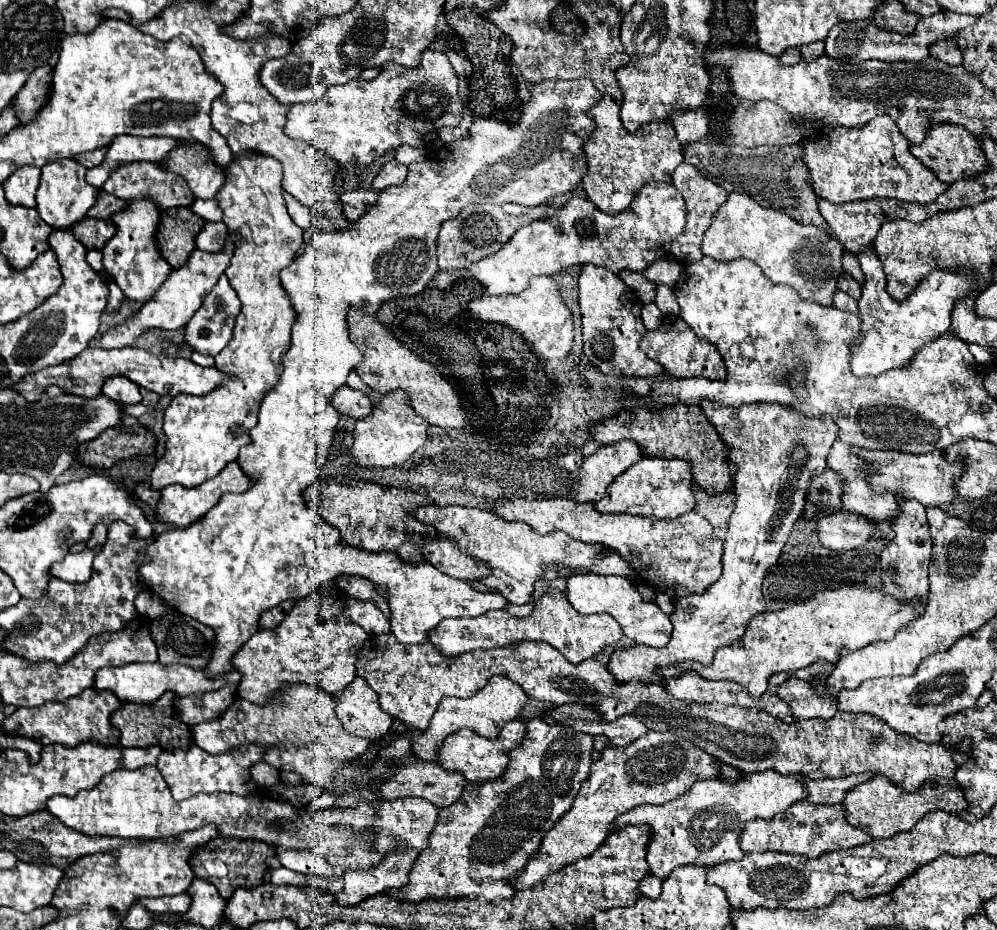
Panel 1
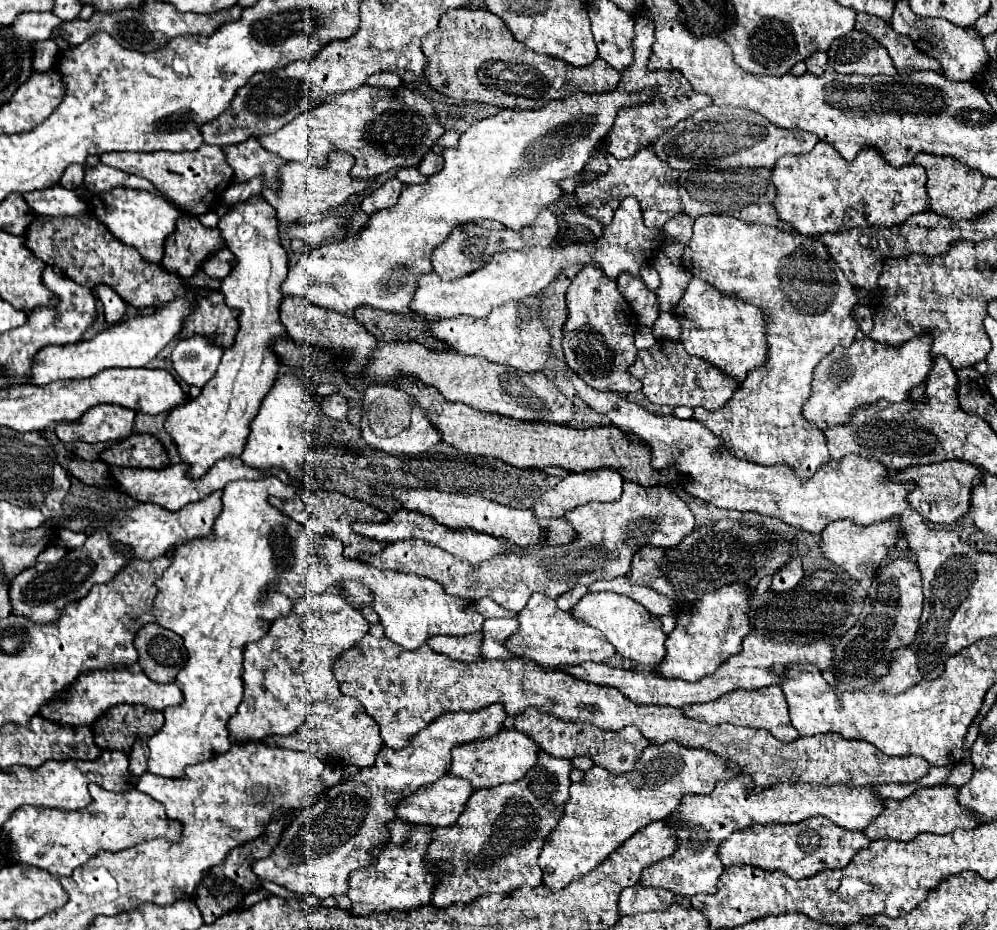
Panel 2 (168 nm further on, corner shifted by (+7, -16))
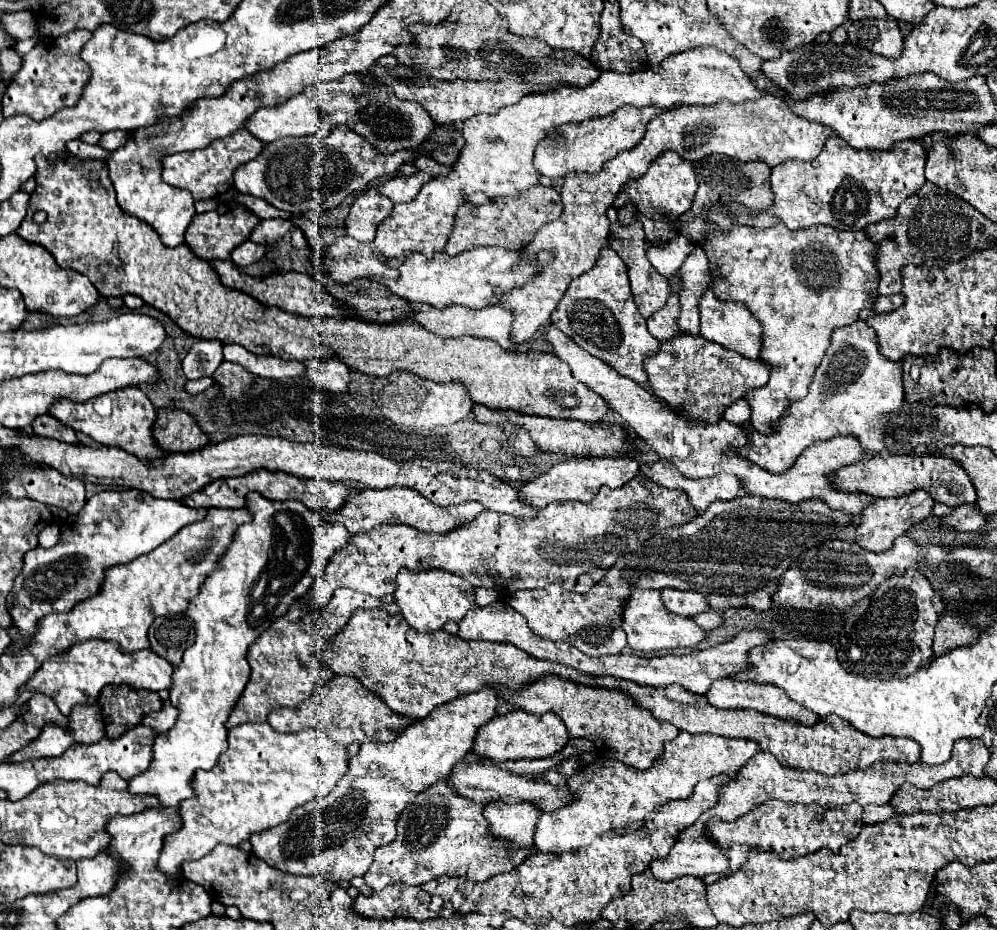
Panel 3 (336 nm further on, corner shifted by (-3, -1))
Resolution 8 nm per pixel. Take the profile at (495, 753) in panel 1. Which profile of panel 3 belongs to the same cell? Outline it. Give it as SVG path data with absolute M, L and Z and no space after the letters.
M523 709L511 711L507 715L497 715L489 723L481 725L477 731L477 737L473 741L473 753L489 761L491 765L503 765L507 761L519 761L519 759L541 759L551 757L559 753L569 741L565 723L555 713L543 713L543 715L531 715Z

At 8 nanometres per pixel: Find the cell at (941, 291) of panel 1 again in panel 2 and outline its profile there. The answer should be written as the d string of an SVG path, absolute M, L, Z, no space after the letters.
M917 336L903 344L903 348L885 348L869 338L853 342L849 348L837 346L827 354L813 372L811 396L803 406L803 416L819 430L827 426L841 426L851 422L855 408L873 404L877 400L903 402L913 384L923 382L931 370L931 340Z

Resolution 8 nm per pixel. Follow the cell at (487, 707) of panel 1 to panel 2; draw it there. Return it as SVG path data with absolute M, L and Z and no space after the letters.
M493 704L477 712L447 712L413 736L409 746L401 750L385 746L371 768L363 768L349 780L329 788L329 792L313 804L313 816L297 816L283 830L281 842L273 852L253 862L255 876L297 894L315 894L317 898L345 894L349 874L377 862L373 850L389 840L387 822L397 818L397 804L449 772L451 748L497 734L503 728L505 716L503 704Z

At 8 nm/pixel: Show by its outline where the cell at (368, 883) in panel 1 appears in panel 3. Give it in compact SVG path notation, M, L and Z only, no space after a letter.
M437 781L433 783L427 791L419 793L417 799L407 805L407 809L403 809L399 821L397 821L397 837L393 843L379 847L375 851L375 859L373 865L369 867L369 871L363 875L367 887L371 887L373 891L379 891L387 885L393 883L403 883L403 885L423 885L431 879L437 879L441 875L449 875L449 877L465 877L471 883L481 883L487 881L489 877L497 875L497 873L507 873L513 871L527 855L527 849L509 849L507 843L503 843L501 839L493 839L489 835L489 823L483 817L483 807L485 805L477 805L471 801L465 801L463 797L455 795L445 781Z

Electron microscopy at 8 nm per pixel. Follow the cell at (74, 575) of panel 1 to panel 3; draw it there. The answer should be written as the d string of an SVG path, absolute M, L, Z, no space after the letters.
M139 489L125 491L101 491L93 495L83 511L75 517L67 517L61 525L61 539L51 549L31 549L25 557L23 571L13 581L13 589L7 597L7 607L15 627L29 639L35 631L37 619L51 613L73 609L79 601L93 597L99 591L103 571L129 563L139 555L153 551L157 545L171 539L181 527L203 521L209 509L191 509L177 499L155 499Z

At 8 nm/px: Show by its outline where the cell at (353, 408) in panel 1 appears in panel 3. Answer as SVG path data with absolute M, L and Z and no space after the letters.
M335 359L307 361L309 379L331 393L343 393L349 387L349 369Z

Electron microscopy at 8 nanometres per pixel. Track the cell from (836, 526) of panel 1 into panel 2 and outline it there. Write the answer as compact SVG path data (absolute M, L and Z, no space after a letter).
M891 516L887 520L875 522L869 526L853 524L851 520L839 520L839 522L829 524L829 528L825 528L823 540L821 540L821 550L833 566L839 566L841 570L845 570L853 580L867 582L869 578L873 578L873 574L881 566L881 560L887 556L889 548L893 548L897 544L901 532L903 532L903 528L899 522L899 516Z

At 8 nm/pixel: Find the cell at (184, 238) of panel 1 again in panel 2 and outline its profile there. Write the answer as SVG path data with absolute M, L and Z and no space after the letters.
M181 214L177 230L167 238L161 266L181 278L191 278L203 262L221 248L225 248L225 242L217 226L207 228L197 216Z

